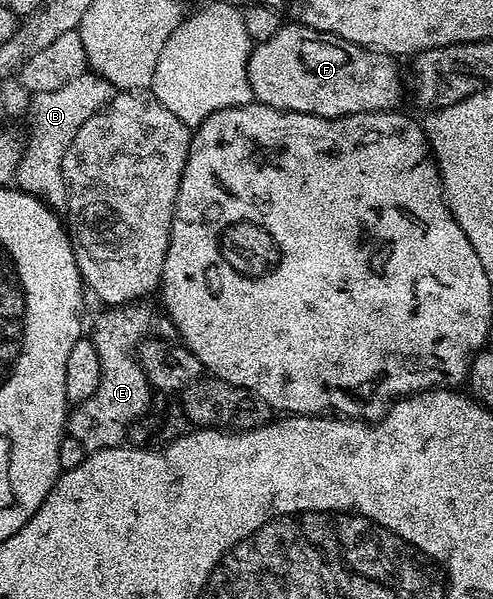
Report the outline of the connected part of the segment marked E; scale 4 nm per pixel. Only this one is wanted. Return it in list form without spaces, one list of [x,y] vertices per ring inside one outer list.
[[[130,303],[110,308],[108,313],[109,353],[107,349],[101,358],[99,387],[95,387],[95,395],[91,395],[91,399],[76,402],[67,417],[67,433],[79,439],[86,451],[120,446],[126,440],[130,423],[145,416],[150,408],[151,386],[135,352],[151,329],[149,309],[145,303]]]

